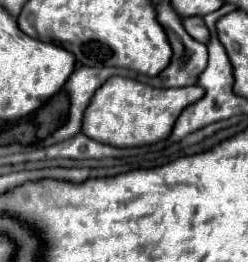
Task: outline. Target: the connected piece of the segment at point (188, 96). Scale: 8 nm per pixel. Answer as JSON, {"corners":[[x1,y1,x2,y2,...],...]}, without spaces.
{"corners":[[114,76,108,78,104,86,100,86,94,92,94,98,90,100,90,106,82,120,82,134,86,134,96,142,118,146,118,148,154,144,164,140,170,134,180,112,186,106,200,100,202,96,204,90,200,86,186,86,182,90,162,90,130,78]]}

